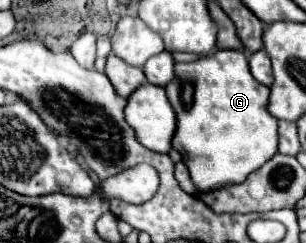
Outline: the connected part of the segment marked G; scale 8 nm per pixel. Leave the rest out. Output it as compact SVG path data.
M217 51L193 63L177 63L175 79L165 89L177 113L173 149L183 155L199 189L243 183L277 153L277 119L267 111L269 87L253 79L243 51Z

